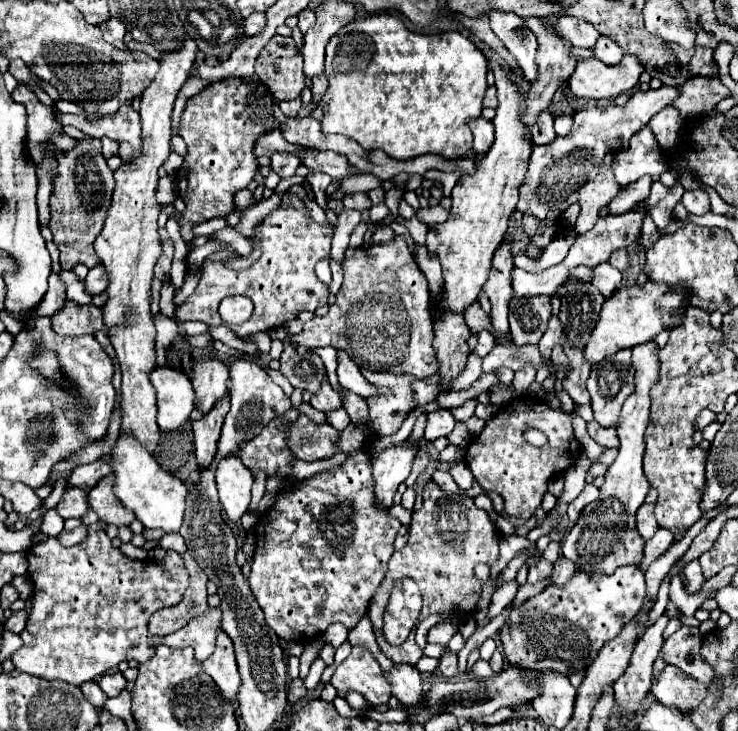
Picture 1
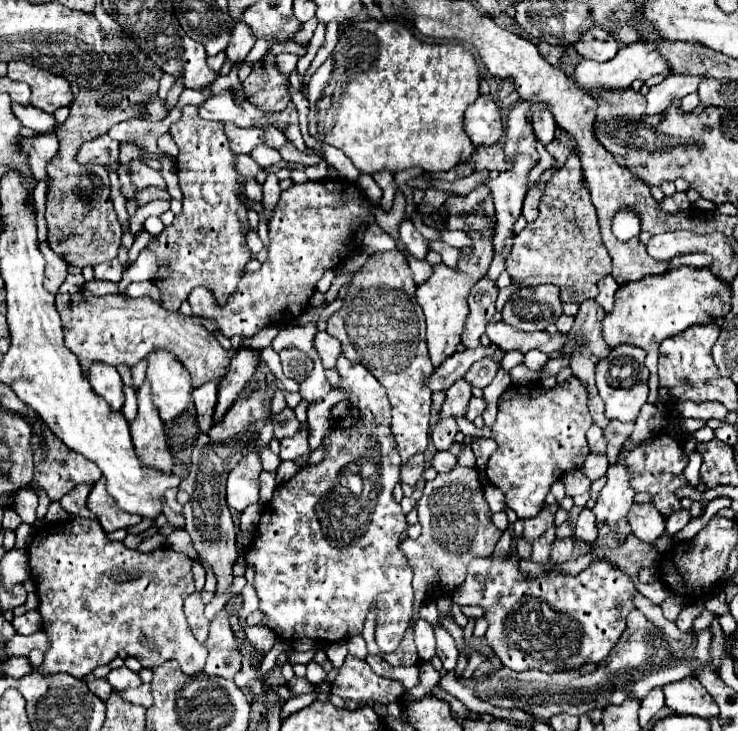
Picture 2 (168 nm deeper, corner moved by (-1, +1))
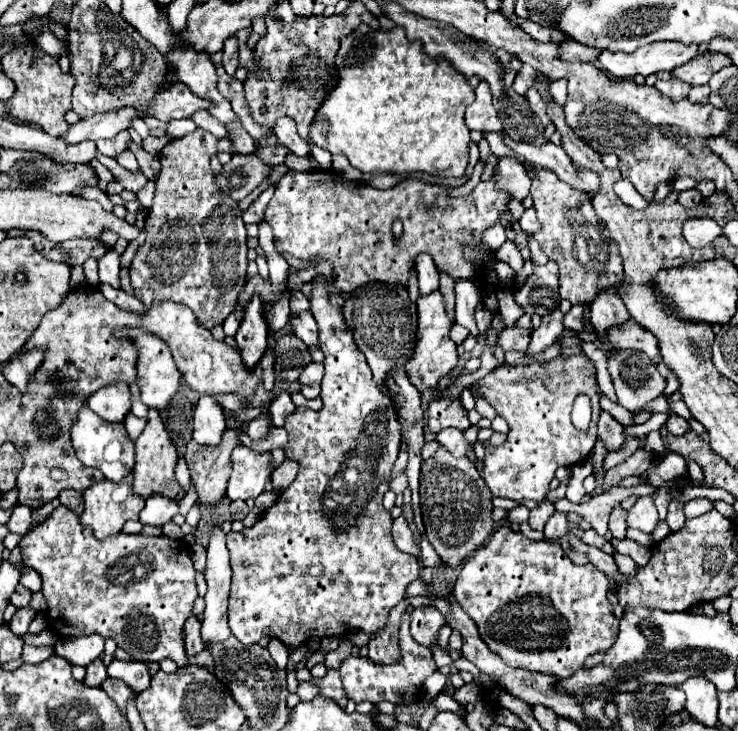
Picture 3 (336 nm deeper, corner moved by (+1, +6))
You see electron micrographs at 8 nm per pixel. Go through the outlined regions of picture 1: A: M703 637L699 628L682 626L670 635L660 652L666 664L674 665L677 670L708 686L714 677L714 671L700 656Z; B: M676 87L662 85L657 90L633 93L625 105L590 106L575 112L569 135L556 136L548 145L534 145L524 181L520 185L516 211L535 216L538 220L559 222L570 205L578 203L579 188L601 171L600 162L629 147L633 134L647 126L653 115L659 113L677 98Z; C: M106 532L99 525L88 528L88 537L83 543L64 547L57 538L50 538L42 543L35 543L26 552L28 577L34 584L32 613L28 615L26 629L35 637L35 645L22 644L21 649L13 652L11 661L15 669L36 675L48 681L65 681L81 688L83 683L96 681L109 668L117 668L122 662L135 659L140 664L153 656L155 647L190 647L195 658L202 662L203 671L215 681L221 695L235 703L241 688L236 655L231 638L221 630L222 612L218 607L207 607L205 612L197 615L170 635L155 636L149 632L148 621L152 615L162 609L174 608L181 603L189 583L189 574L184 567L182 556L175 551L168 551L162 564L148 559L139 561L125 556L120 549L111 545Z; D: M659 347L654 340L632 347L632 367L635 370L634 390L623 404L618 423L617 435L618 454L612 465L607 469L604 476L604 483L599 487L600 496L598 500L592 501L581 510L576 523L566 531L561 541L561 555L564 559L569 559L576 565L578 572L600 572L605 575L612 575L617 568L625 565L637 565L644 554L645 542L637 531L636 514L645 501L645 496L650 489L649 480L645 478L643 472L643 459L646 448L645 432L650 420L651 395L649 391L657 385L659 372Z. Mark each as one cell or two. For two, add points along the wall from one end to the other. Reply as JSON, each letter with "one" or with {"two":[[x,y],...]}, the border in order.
{"A":"one","B":"one","C":{"two":[[220,629],[216,633],[213,652],[201,661]]},"D":"one"}

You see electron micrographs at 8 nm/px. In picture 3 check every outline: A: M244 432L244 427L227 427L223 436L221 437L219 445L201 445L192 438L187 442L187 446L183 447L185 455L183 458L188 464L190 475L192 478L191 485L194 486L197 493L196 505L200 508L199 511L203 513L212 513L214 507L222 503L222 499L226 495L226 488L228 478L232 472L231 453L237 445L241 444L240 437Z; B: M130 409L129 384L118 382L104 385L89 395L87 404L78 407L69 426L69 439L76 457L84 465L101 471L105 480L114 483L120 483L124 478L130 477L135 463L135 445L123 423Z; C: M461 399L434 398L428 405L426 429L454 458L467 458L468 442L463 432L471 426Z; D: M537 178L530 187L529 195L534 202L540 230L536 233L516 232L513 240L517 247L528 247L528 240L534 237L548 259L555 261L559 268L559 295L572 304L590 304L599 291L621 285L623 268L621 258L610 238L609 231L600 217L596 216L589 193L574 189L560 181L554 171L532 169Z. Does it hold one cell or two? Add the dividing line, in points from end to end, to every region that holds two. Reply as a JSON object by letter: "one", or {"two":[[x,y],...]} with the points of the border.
{"A":"one","B":{"two":[[86,404],[104,419],[122,422]]},"C":{"two":[[463,431],[459,428],[448,426],[442,428],[434,435]]},"D":"one"}

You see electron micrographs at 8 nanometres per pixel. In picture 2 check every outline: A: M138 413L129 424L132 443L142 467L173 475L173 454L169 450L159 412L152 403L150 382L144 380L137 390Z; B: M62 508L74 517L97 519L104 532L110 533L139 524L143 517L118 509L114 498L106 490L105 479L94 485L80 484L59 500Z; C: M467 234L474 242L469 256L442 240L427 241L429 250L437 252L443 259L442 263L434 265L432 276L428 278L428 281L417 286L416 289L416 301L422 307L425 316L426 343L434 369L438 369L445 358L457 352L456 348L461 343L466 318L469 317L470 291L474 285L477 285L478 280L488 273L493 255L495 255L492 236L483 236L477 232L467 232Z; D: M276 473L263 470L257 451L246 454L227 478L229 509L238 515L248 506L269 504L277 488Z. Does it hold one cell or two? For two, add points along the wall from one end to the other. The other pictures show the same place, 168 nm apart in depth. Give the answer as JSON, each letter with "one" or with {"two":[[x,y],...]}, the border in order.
{"A":"one","B":{"two":[[92,485],[87,494],[85,506],[95,518]]},"C":{"two":[[461,253],[458,256],[455,269],[451,269],[442,263]]},"D":{"two":[[263,470],[258,476],[258,503]]}}

